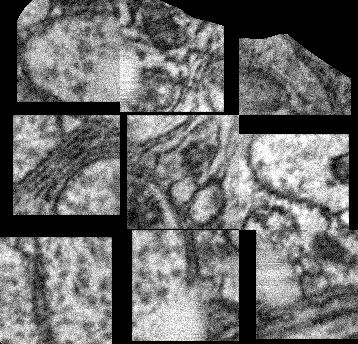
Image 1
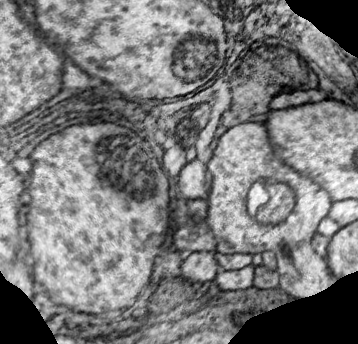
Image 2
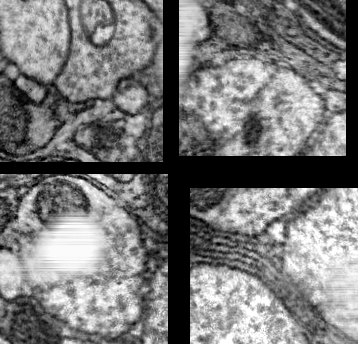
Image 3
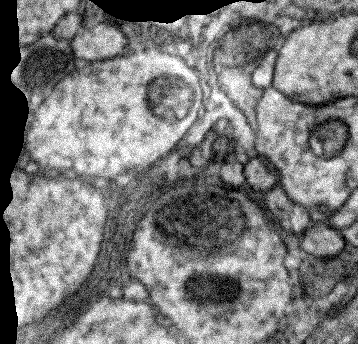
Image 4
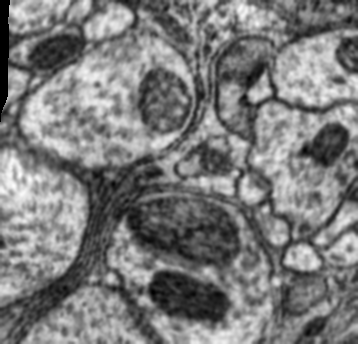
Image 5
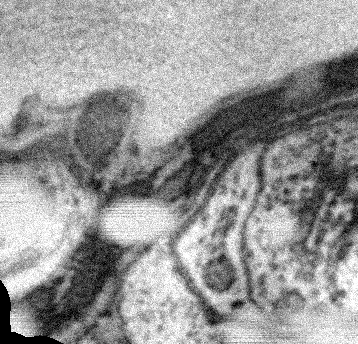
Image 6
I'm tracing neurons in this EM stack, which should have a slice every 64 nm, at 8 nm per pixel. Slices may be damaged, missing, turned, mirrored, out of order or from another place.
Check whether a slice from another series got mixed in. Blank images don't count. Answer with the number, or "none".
6

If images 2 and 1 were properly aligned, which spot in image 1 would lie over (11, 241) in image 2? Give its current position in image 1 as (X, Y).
(31, 335)

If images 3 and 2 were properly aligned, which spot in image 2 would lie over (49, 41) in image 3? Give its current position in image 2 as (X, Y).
(307, 142)

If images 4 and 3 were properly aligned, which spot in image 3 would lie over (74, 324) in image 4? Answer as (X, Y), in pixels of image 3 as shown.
(307, 295)

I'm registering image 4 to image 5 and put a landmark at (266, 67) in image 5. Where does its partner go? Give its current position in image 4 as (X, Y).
(271, 55)

